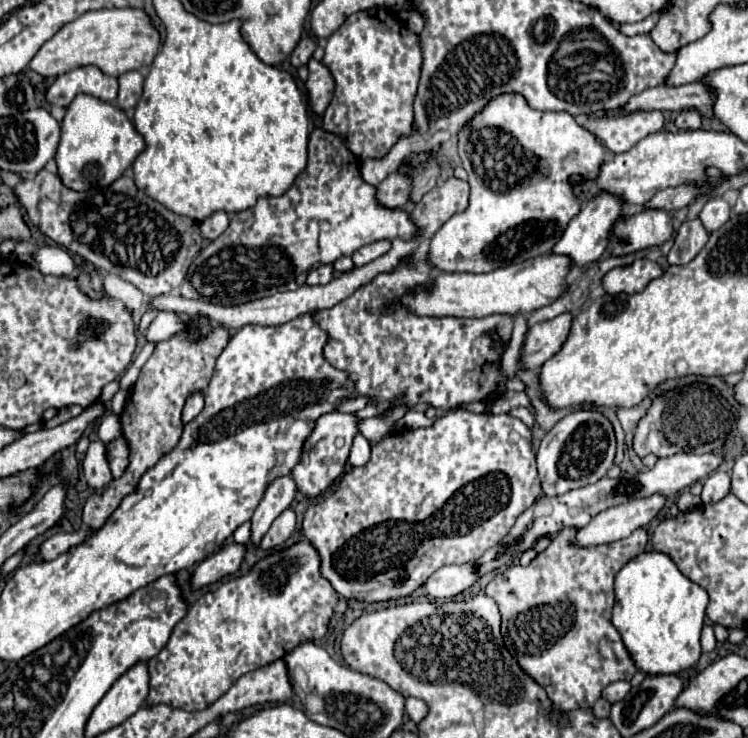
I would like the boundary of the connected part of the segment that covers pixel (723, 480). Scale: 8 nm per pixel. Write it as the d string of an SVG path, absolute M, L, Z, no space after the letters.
M719 470L713 472L713 474L705 480L705 484L703 484L703 494L701 494L703 504L721 500L723 496L729 494L729 488L731 488L729 474L727 474L727 472L719 472Z

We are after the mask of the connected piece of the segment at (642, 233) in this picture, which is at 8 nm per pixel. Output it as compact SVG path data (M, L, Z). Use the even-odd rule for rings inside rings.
M641 210L629 220L615 224L609 250L613 256L631 254L651 246L661 246L673 236L671 216L665 210Z

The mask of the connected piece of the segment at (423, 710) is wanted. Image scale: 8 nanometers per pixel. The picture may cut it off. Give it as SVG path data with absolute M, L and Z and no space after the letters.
M407 698L405 702L405 712L413 722L421 722L427 716L427 710L429 710L427 704L419 698Z

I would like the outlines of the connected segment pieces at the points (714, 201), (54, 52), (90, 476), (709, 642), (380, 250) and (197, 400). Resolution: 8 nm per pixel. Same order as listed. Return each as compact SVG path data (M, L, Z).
M711 198L703 206L699 218L701 218L703 226L707 228L707 232L715 232L729 220L729 212L731 212L731 208L723 198Z
M113 8L93 10L65 24L51 40L47 40L31 60L33 72L43 78L57 78L79 66L97 66L109 76L121 76L123 72L137 70L151 64L159 50L159 32L151 26L149 16L137 8Z
M91 442L87 456L83 460L83 472L85 472L85 480L91 488L101 490L105 488L113 476L107 464L107 456L105 456L105 444L103 442Z
M703 626L703 632L701 632L701 650L703 652L711 652L713 648L715 648L713 626Z
M377 240L377 242L371 242L371 244L355 250L355 254L351 258L353 258L355 266L359 268L359 266L365 266L365 264L377 260L379 256L383 256L385 252L389 252L389 248L391 248L391 240Z
M197 390L197 392L193 392L189 398L187 398L187 402L185 402L185 408L183 408L183 422L187 424L187 422L191 422L201 410L203 410L203 392L201 390Z

